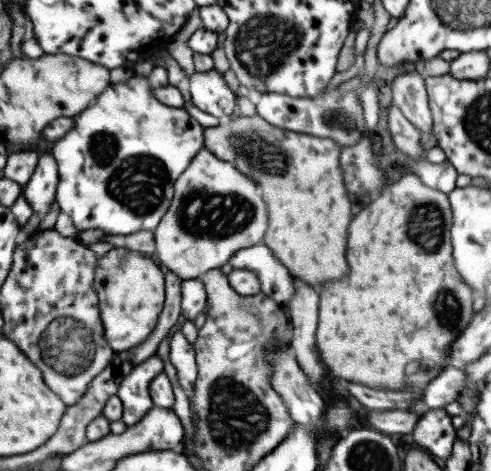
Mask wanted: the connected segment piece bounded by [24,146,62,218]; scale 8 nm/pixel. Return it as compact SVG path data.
M47 146L45 154L41 156L37 172L26 185L24 193L33 211L42 218L52 211L52 206L57 202L61 178L60 163Z

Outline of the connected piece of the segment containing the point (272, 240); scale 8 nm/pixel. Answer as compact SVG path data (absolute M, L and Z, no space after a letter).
M259 112L252 116L243 116L235 119L224 119L223 122L215 127L207 128L207 146L210 151L215 152L220 159L227 162L232 162L243 171L244 174L250 175L252 179L259 184L261 191L268 204L271 212L271 225L267 232L266 244L273 248L275 255L291 270L294 277L304 280L306 284L310 284L310 288L320 286L322 282L330 280L330 278L342 278L348 274L348 264L346 264L346 236L348 236L348 224L350 224L350 214L352 214L352 202L346 194L346 178L344 178L342 170L342 148L336 143L334 138L320 138L315 135L294 132L286 130L279 126L274 126L267 118L264 118Z

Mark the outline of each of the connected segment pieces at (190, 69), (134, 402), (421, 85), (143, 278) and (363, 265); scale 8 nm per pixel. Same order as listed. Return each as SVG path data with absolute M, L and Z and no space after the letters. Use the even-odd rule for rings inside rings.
M198 5L194 14L188 19L188 24L180 30L176 40L172 42L172 46L168 46L167 51L180 62L180 66L186 70L189 79L196 73L193 62L194 49L190 46L190 41L195 32L202 27L204 27L204 23L201 15L201 6Z
M157 354L137 366L122 383L118 395L125 402L123 421L129 427L142 422L150 410L157 406L151 386L164 370L166 370L166 364L160 358L160 354Z
M411 71L392 82L392 102L421 132L432 132L433 116L429 107L424 73Z
M134 243L127 247L114 247L98 259L96 269L96 291L100 297L100 306L107 330L107 339L117 351L138 348L150 340L158 329L160 317L167 305L167 274L150 256L134 251Z
M416 174L402 176L398 182L386 187L378 198L362 208L356 214L356 222L352 222L352 250L348 250L348 262L352 262L352 278L344 278L344 282L328 282L324 290L320 290L320 330L316 329L316 344L323 364L334 376L349 382L360 383L372 388L387 388L400 390L404 387L420 388L424 390L433 378L444 372L447 364L447 350L451 349L452 341L462 334L472 318L472 302L474 294L464 284L462 276L456 272L452 264L452 244L450 244L450 226L453 225L453 213L445 192L432 189Z

